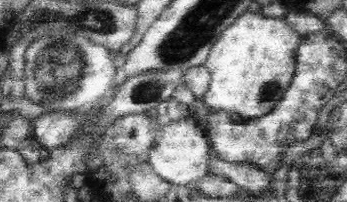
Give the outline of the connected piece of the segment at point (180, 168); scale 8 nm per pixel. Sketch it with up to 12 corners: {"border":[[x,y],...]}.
{"border":[[193,117],[167,120],[148,165],[167,183],[205,176],[212,154]]}

